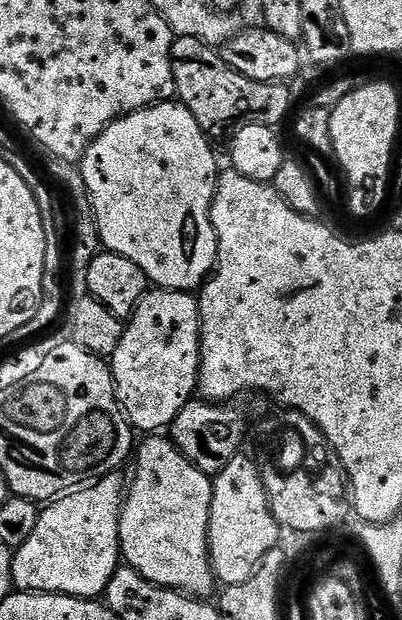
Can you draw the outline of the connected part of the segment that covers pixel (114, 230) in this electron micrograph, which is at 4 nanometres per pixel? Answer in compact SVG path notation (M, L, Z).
M167 101L155 103L154 106L145 107L142 111L133 111L131 115L125 115L124 118L117 119L112 125L108 125L104 129L104 133L100 133L100 137L96 137L94 144L86 150L86 155L80 164L84 185L90 194L90 204L98 222L98 232L102 238L103 248L120 257L128 257L128 261L132 261L132 265L140 265L140 269L144 269L147 280L155 288L164 291L194 293L205 284L215 270L218 262L218 238L216 237L216 229L212 225L210 210L218 188L220 166L218 167L218 159L214 156L214 151L210 146L212 146L211 140L200 129L200 125L196 125L196 117L192 117L192 113L188 113L184 104L177 101Z

